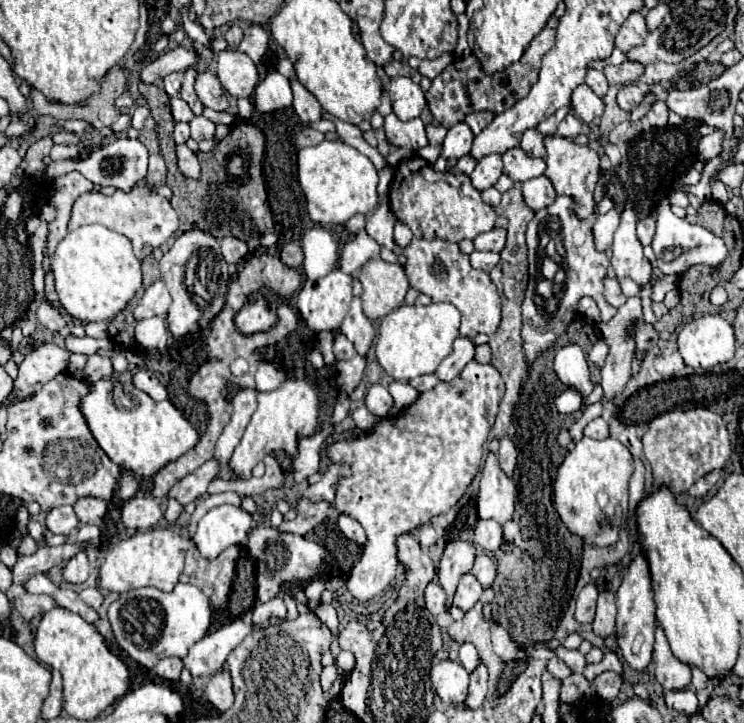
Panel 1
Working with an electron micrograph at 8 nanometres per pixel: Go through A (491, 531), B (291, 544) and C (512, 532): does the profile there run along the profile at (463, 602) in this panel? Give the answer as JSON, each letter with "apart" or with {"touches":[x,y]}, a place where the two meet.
{"A":"apart","B":"apart","C":"apart"}

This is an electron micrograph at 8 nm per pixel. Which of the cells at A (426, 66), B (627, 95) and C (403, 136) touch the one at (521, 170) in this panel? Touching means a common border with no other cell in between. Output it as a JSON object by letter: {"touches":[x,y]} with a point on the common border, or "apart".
{"A":"apart","B":"apart","C":"apart"}

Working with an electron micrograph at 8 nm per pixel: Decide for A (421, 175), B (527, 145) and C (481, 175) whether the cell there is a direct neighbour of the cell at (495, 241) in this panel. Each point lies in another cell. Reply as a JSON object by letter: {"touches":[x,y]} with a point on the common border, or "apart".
{"A":{"touches":[482,233]},"B":"apart","C":"apart"}

